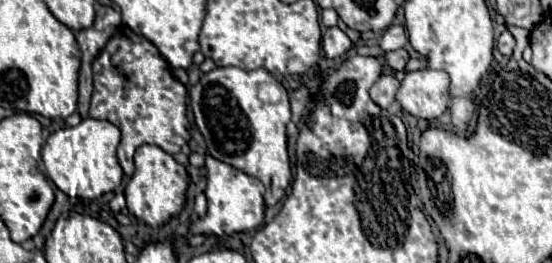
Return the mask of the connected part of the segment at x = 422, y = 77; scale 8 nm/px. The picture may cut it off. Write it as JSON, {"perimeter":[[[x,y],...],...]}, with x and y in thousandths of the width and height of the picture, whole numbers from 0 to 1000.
{"perimeter":[[[746,270],[736,278],[732,308],[725,316],[717,384],[754,452],[790,452],[812,422],[812,323],[815,300],[804,270]]]}

